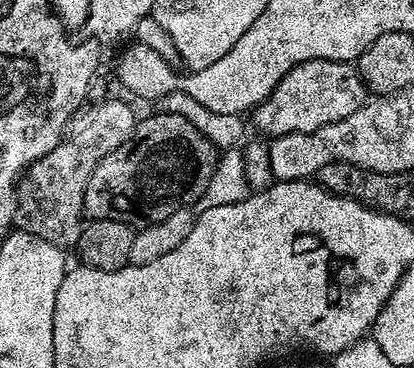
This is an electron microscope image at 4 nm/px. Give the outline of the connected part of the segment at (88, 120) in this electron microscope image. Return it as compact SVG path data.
M108 98L98 103L89 114L83 114L79 115L70 133L53 150L46 152L46 156L24 171L16 188L19 225L34 236L61 248L75 247L80 238L80 218L85 217L86 184L94 168L107 154L114 152L114 148L130 140L138 121L138 114L120 98Z

